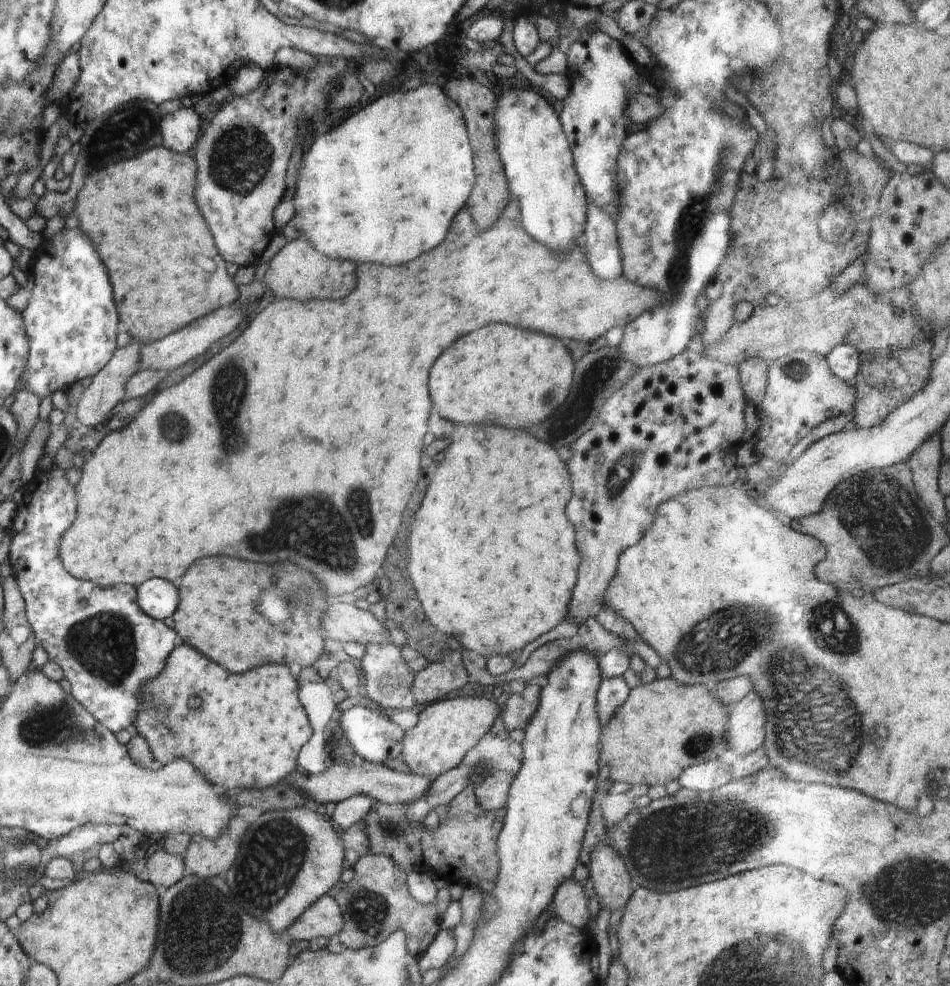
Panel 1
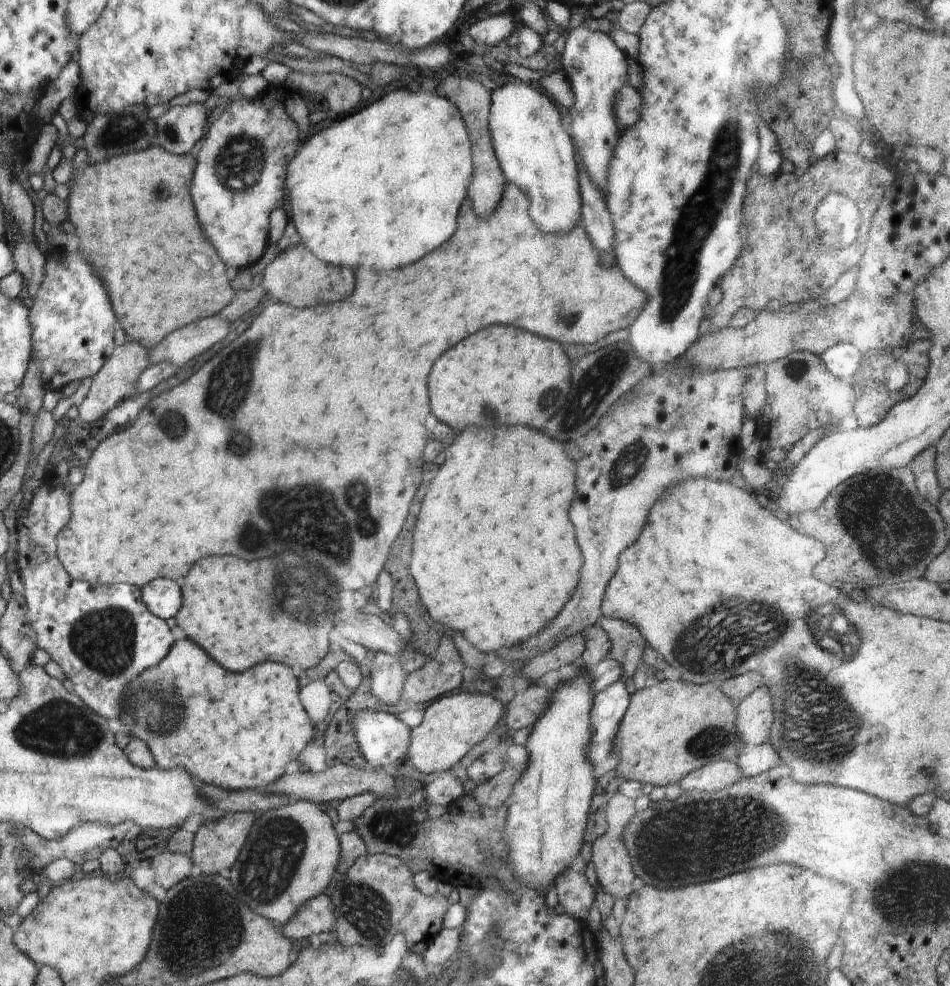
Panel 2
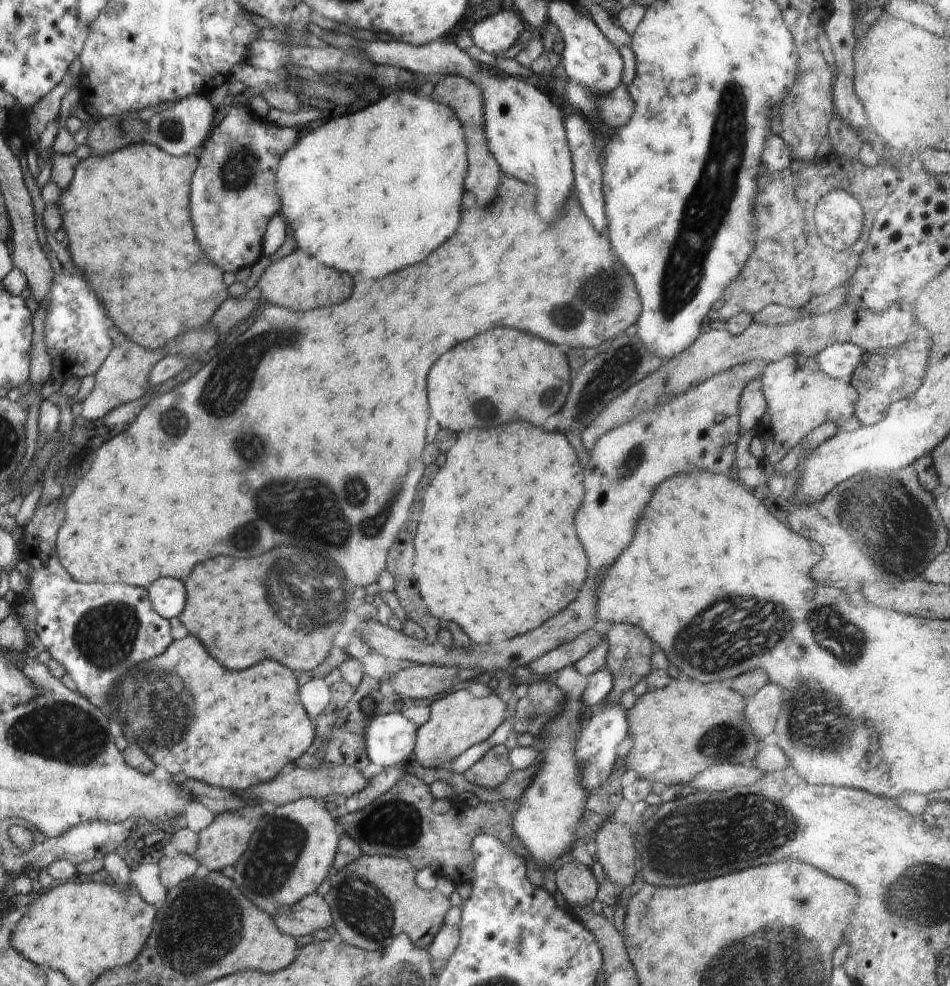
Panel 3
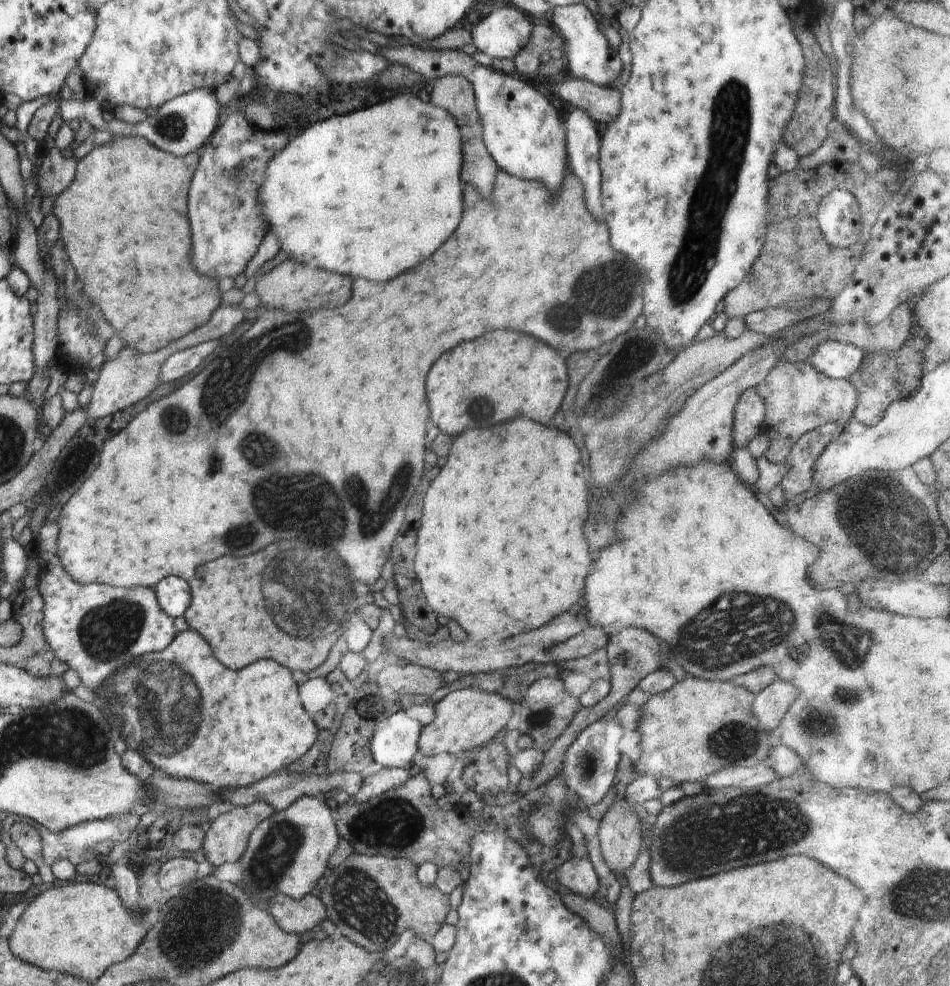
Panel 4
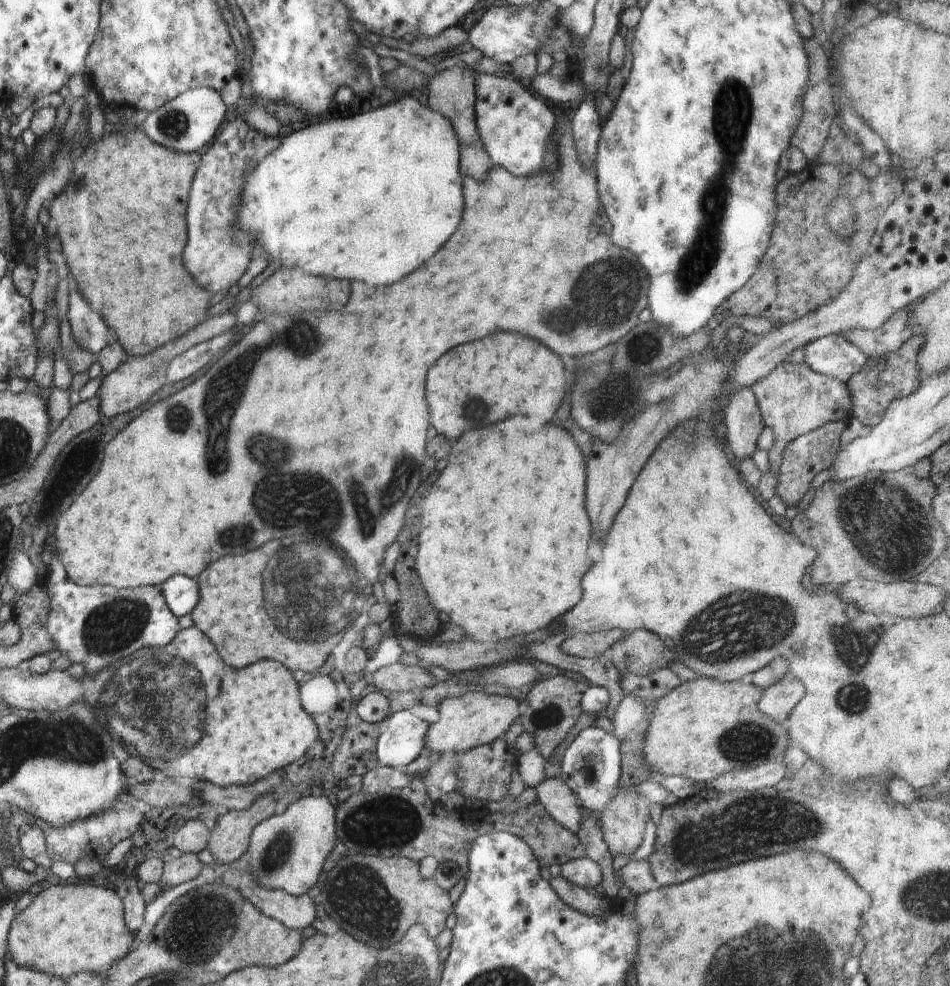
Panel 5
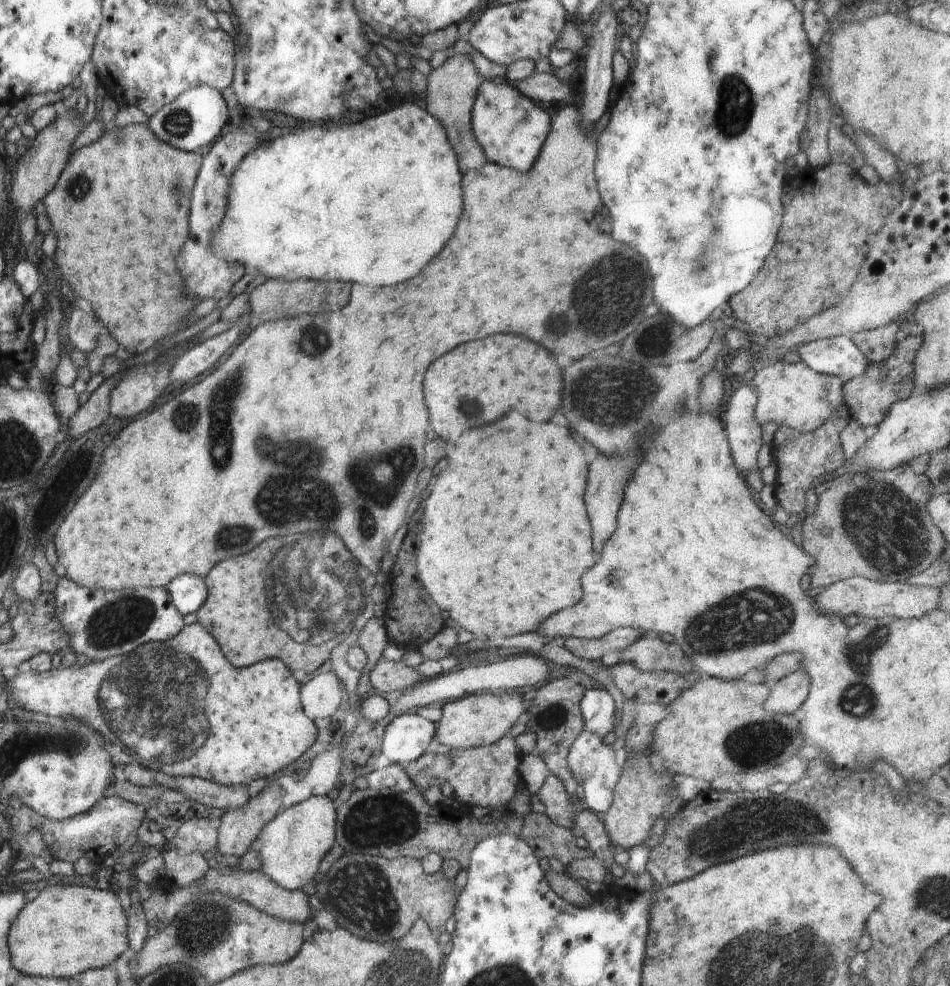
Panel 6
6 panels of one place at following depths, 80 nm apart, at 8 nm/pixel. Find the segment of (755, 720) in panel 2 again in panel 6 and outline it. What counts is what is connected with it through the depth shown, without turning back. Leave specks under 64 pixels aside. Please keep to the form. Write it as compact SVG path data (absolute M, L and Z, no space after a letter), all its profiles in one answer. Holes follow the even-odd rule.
M802 668L795 670L792 674L781 678L775 686L769 689L769 695L763 707L767 711L792 715L803 705L809 695L810 685L810 675L807 675Z

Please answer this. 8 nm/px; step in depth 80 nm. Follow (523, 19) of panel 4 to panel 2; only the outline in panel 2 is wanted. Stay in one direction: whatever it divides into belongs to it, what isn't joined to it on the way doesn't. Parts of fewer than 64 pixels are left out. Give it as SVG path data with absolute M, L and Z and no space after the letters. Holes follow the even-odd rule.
M506 11L498 16L488 16L470 26L469 36L474 43L485 44L486 47L492 48L506 40L508 36L518 29L514 23L511 11Z

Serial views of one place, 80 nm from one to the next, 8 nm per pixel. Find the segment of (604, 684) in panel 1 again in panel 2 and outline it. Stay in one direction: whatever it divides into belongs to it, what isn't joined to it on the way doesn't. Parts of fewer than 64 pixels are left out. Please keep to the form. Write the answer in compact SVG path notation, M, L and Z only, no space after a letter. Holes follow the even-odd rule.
M622 680L610 685L592 701L590 738L584 756L592 768L602 764L615 750L615 736L629 705L629 694Z

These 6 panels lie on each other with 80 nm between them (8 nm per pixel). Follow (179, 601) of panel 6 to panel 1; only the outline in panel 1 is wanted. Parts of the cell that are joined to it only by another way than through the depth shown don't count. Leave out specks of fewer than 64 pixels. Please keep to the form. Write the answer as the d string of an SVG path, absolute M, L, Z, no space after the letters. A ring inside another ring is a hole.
M146 580L137 587L137 602L142 612L160 621L172 617L178 606L178 590L167 580Z

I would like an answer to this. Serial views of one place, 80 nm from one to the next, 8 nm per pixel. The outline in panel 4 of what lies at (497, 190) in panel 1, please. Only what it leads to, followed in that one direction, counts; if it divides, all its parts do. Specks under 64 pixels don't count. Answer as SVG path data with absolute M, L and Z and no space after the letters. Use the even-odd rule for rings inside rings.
M444 75L435 80L435 85L430 95L429 102L437 107L446 109L452 114L462 132L462 138L464 139L462 143L462 180L464 180L464 184L470 182L470 184L476 186L476 190L482 196L488 196L492 186L494 186L494 174L498 172L499 166L490 156L483 141L483 128L480 124L480 115L472 83L462 75Z

